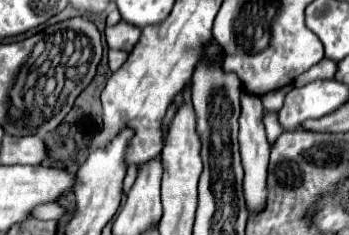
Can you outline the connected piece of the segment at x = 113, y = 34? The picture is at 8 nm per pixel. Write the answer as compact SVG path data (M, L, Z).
M119 21L115 27L107 27L105 29L105 39L107 39L107 47L109 49L119 49L119 51L131 51L135 47L135 43L139 41L139 27L131 27L123 21Z

